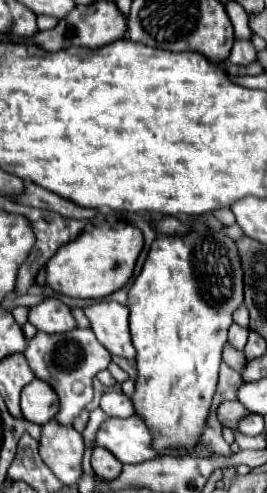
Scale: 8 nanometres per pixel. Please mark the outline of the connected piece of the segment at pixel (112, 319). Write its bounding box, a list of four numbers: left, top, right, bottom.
[85,302,137,360]

